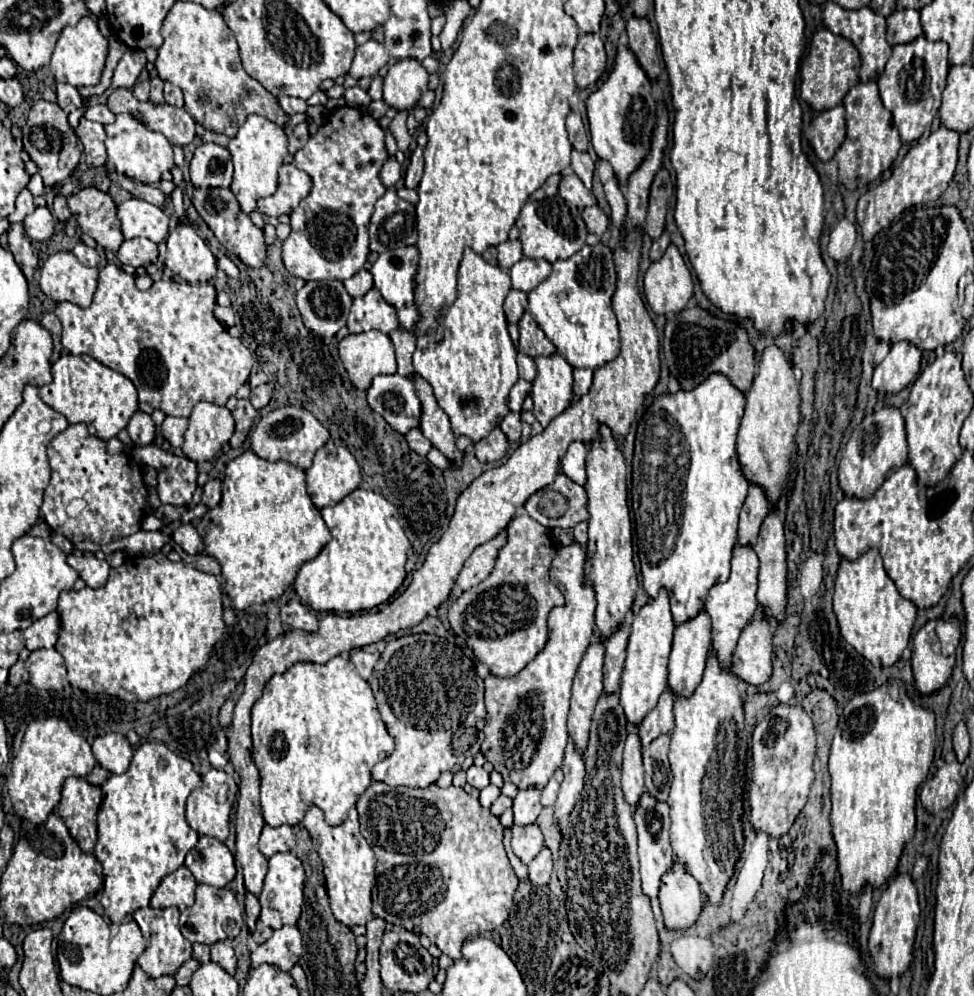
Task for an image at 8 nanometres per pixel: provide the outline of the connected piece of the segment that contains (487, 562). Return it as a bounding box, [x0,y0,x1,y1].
[456,530,506,590]

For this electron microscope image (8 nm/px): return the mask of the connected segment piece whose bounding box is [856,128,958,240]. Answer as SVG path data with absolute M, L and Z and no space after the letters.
M940 128L930 134L928 140L918 142L910 148L900 166L894 168L892 176L886 182L880 182L876 188L860 196L856 206L856 222L862 230L864 240L872 240L882 228L901 218L902 213L911 207L931 205L948 188L958 162L958 134L946 128Z

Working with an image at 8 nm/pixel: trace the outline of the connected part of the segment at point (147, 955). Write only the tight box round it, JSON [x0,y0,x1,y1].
[133,908,192,978]

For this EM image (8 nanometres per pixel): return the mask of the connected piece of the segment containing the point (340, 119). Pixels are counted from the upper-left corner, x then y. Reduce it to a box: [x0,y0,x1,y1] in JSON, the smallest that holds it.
[282,106,388,280]

